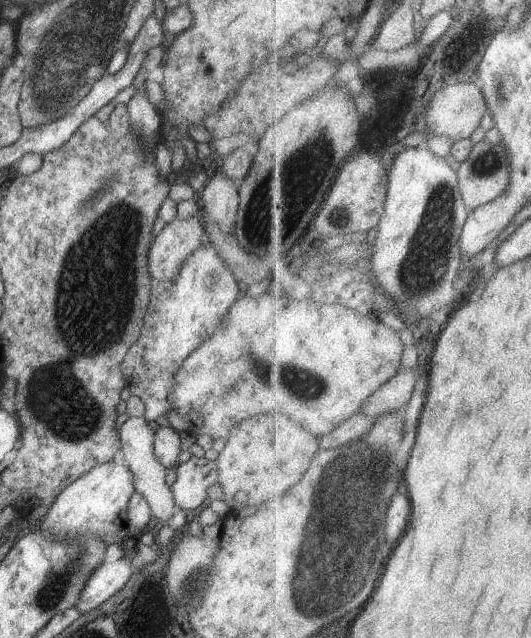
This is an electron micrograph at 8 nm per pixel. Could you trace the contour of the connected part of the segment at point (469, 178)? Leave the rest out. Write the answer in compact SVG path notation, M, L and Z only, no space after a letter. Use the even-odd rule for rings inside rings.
M486 139L476 143L470 158L464 161L458 169L465 204L471 212L483 204L499 199L507 191L511 181L509 152L503 142L493 144Z

